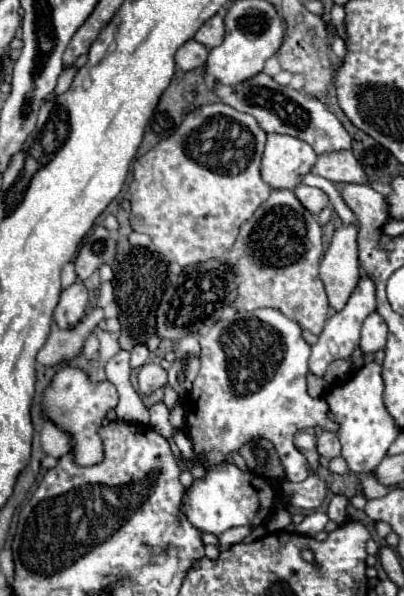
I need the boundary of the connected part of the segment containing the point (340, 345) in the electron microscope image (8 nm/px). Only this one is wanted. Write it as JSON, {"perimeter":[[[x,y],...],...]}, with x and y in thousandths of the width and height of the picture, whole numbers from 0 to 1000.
{"perimeter":[[[899,463],[889,470],[884,483],[874,487],[864,507],[854,510],[854,517],[844,523],[829,523],[819,534],[809,534],[800,557],[790,560],[790,570],[770,581],[765,624],[780,628],[780,631],[800,631],[819,607],[829,607],[829,604],[869,604],[879,584],[889,581],[894,544],[918,523],[928,523],[928,477],[918,473],[918,466]]]}

